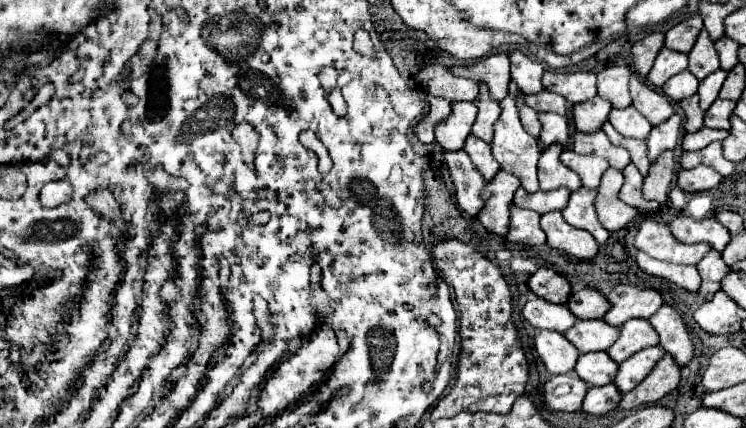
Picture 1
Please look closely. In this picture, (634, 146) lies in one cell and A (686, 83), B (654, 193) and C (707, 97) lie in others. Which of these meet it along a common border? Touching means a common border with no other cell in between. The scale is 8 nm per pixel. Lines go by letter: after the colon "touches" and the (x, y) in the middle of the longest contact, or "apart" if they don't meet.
A: apart
B: touches (648, 169)
C: apart

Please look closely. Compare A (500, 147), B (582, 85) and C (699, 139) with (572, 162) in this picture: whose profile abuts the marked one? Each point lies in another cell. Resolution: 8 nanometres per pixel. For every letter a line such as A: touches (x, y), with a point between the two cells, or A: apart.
A: apart
B: apart
C: apart

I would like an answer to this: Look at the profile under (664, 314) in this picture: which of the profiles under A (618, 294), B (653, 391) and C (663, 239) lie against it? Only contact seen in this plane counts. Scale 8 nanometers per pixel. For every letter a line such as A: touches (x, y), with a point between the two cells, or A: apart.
A: touches (656, 311)
B: touches (673, 359)
C: apart

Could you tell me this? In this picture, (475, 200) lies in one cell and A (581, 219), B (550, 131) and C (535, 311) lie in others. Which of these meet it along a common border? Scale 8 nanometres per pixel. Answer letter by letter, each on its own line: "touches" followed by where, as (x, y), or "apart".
A: apart
B: apart
C: apart

